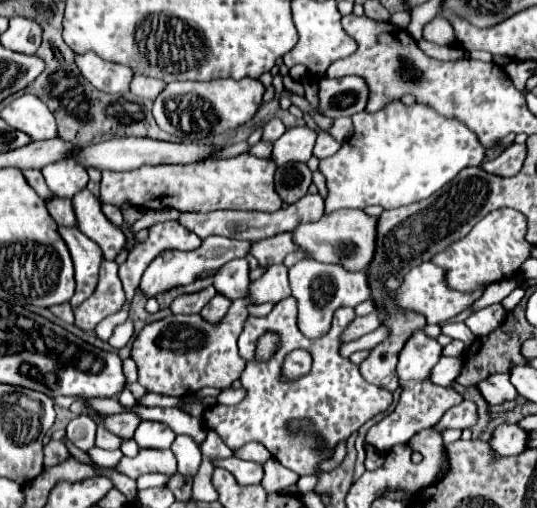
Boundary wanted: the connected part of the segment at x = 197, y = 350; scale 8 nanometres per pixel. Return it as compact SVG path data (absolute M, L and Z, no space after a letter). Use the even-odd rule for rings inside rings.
M275 264L267 268L267 272L251 282L249 286L251 298L235 300L229 306L229 312L219 322L219 326L211 326L199 314L179 314L167 316L165 320L147 324L133 342L131 358L139 366L139 384L147 392L165 394L165 396L189 396L205 386L227 388L233 380L237 380L245 368L245 360L237 354L237 338L247 320L247 304L259 302L279 302L291 296L287 266Z

